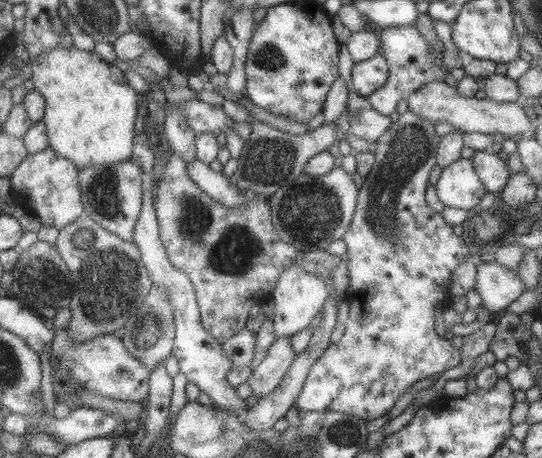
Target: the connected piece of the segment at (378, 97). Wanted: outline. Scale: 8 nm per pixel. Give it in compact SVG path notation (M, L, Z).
M413 25L375 29L380 41L380 53L386 58L388 78L382 87L369 96L372 109L383 116L394 117L396 105L402 99L408 99L419 88L433 80L444 80L447 70L442 63L442 51L434 51L427 40L418 33Z

